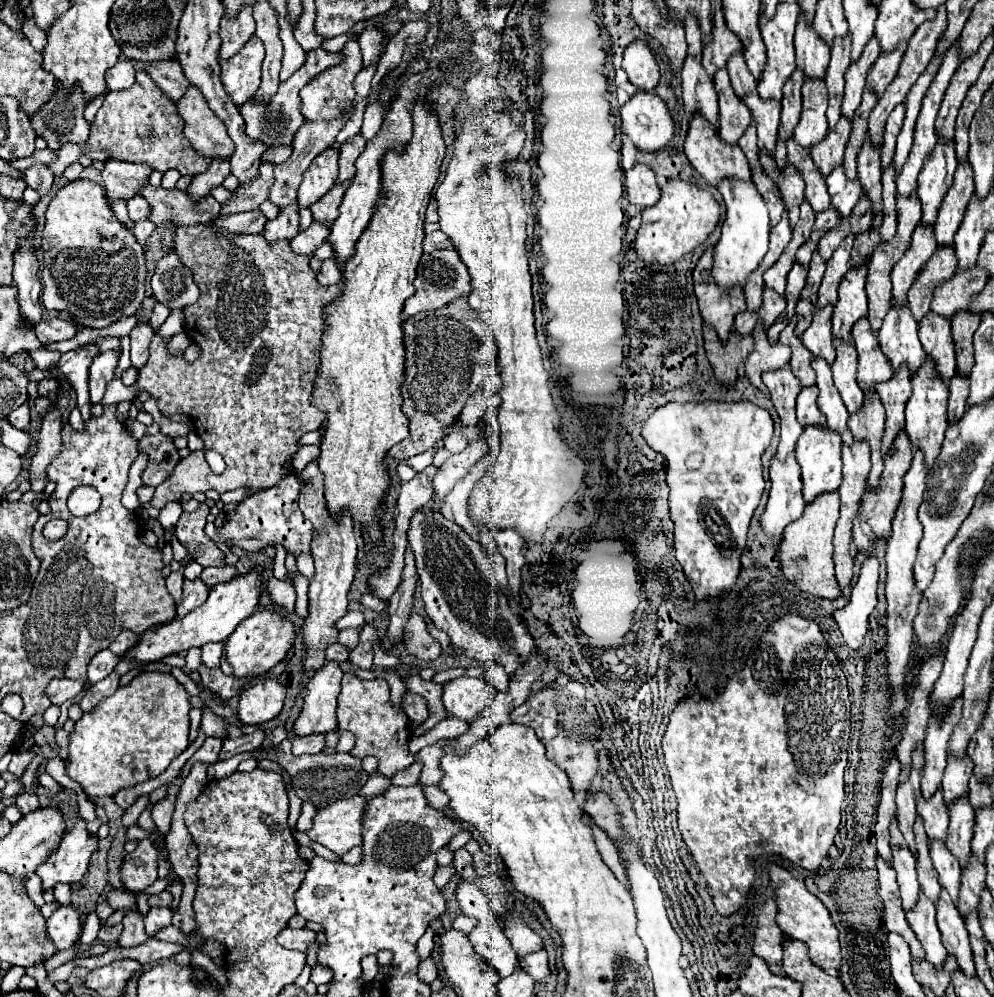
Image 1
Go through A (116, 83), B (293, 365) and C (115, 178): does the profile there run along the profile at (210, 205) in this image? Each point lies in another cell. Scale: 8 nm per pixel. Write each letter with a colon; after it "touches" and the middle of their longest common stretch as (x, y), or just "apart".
A: apart
B: touches (195, 223)
C: touches (142, 187)

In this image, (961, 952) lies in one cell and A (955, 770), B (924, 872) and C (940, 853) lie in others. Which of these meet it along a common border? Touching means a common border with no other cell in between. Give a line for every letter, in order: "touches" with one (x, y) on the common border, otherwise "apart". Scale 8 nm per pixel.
A: apart
B: touches (939, 895)
C: touches (949, 895)

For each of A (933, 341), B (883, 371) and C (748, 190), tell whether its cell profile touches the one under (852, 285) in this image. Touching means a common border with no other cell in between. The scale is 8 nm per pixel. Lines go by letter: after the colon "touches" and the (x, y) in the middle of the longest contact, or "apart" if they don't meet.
A: apart
B: touches (852, 325)
C: apart

